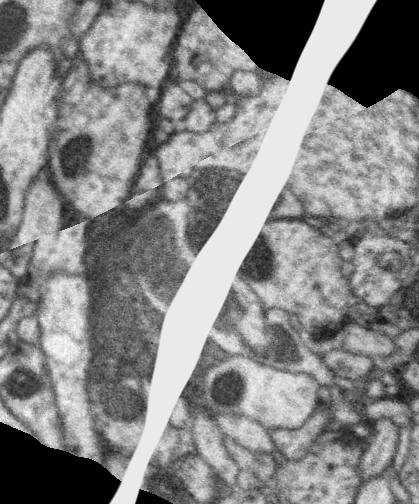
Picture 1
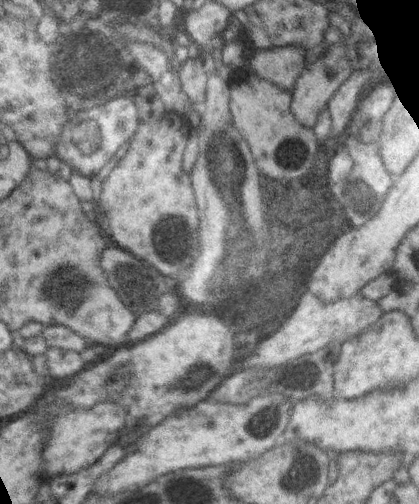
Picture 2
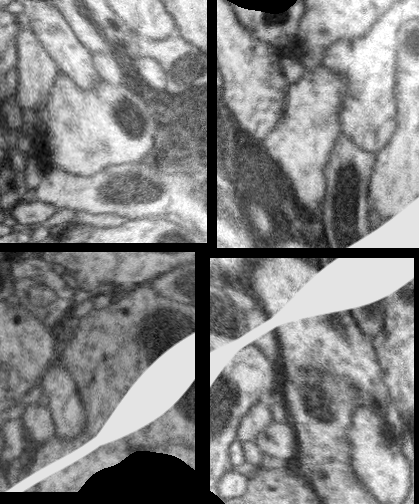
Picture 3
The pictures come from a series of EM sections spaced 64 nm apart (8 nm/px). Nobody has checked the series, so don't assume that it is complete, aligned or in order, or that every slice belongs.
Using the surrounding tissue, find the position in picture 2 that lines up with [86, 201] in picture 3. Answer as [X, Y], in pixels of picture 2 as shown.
[211, 128]

